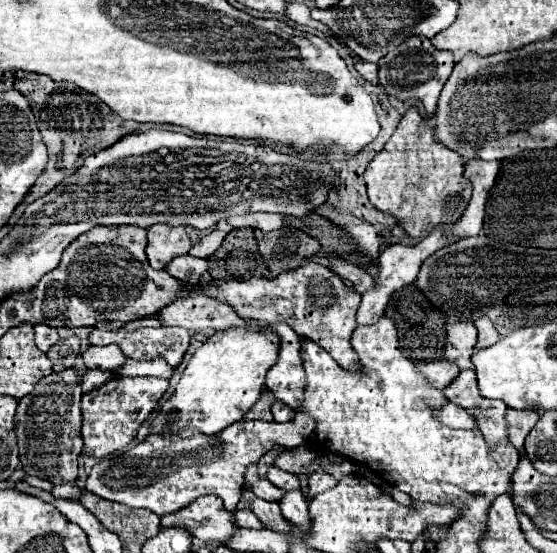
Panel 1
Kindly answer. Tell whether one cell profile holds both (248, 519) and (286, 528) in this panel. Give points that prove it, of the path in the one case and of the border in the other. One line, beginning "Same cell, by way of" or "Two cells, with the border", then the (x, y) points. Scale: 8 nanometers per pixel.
Two cells, with the border (251, 510), (252, 513), (254, 513), (254, 515), (256, 515), (256, 517), (260, 519), (263, 528)

